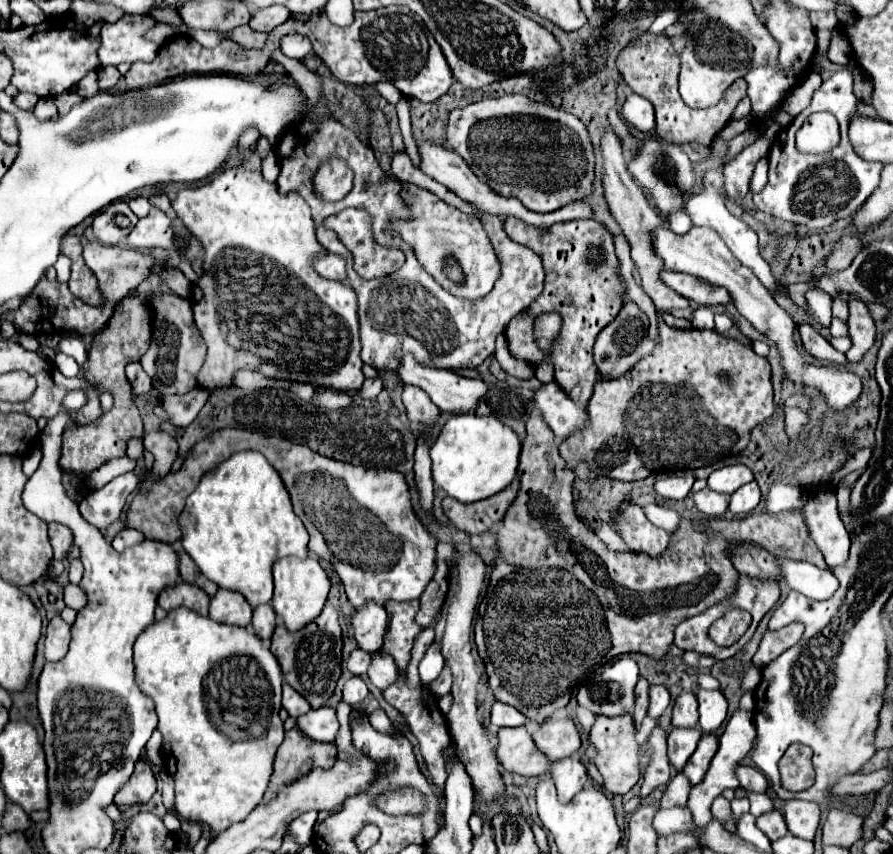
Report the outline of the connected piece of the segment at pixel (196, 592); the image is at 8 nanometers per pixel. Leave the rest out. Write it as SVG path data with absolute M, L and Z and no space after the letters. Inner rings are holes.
M177 582L173 588L167 588L159 594L159 606L165 610L165 612L171 612L175 608L189 608L201 616L207 616L209 612L209 596L197 588L197 586L191 586L191 584L185 584L185 582Z

